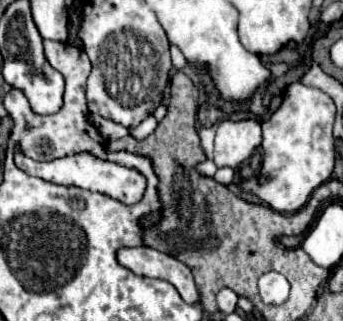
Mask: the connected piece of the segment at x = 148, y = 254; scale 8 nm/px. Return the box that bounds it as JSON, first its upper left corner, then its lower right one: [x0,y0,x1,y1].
[117,247,199,303]

